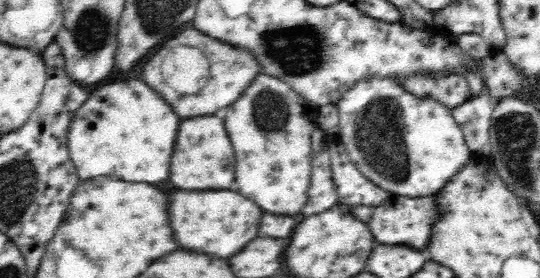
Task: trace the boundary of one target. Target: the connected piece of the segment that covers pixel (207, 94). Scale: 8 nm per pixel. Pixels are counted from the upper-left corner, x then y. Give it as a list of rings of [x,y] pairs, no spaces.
[[[188,29],[188,31],[182,31],[174,37],[174,43],[170,41],[166,47],[174,47],[174,45],[190,45],[190,47],[198,47],[210,61],[210,79],[206,83],[206,87],[198,93],[198,95],[188,95],[188,97],[176,97],[176,95],[168,95],[168,87],[162,85],[162,77],[158,73],[158,67],[160,67],[160,61],[162,61],[162,51],[152,55],[147,61],[146,65],[142,67],[142,77],[152,89],[156,89],[158,93],[162,93],[162,97],[172,105],[172,109],[176,109],[176,113],[180,113],[182,117],[200,117],[200,115],[208,115],[208,113],[216,113],[220,111],[222,107],[228,107],[232,105],[242,93],[246,92],[248,85],[250,85],[255,79],[256,75],[262,71],[256,57],[246,51],[246,49],[240,49],[240,47],[232,47],[228,43],[222,43],[222,41],[216,41],[208,35],[202,35],[198,29]]]

